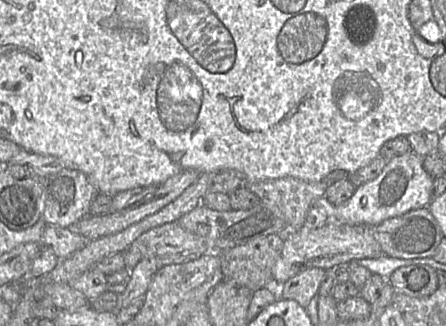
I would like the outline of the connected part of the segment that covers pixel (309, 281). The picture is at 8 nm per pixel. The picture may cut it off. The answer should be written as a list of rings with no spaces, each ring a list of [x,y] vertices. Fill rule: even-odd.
[[[309,268],[288,279],[282,285],[281,297],[295,300],[305,309],[319,291],[325,274],[322,268]]]

